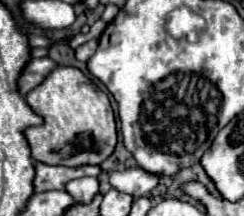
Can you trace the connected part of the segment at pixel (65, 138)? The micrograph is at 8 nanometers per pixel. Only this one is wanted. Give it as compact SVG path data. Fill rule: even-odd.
M56 65L56 69L52 69L52 73L48 73L48 77L44 77L44 81L36 85L36 89L30 89L26 95L68 95L68 117L64 117L64 127L60 127L62 119L50 113L50 109L46 109L54 105L32 105L32 111L42 117L42 125L24 129L24 137L30 145L30 155L34 161L46 165L82 167L100 165L106 157L114 153L116 121L110 99L78 67Z

